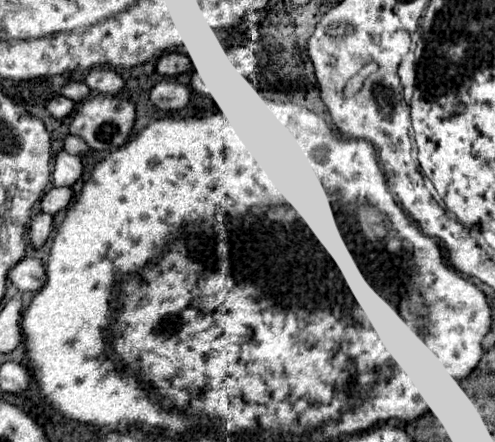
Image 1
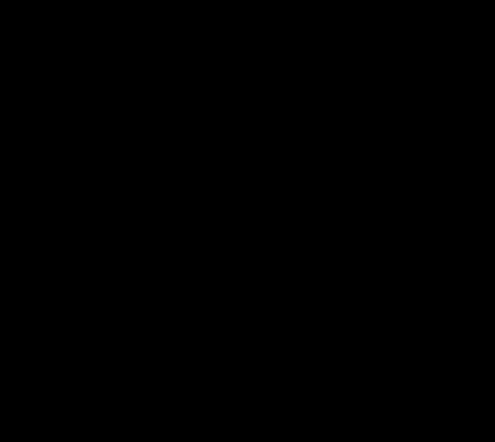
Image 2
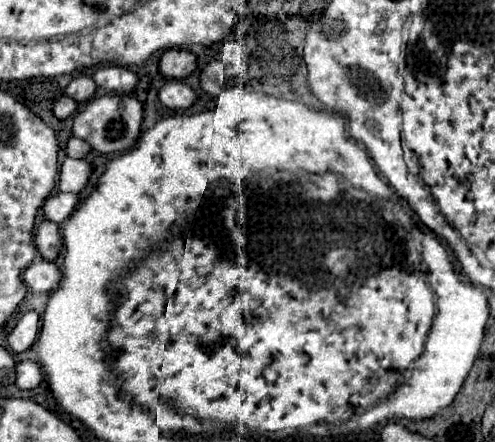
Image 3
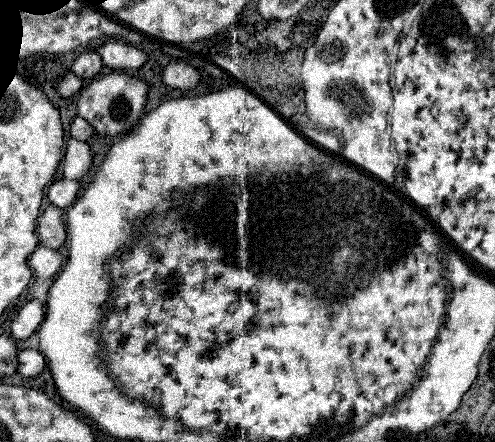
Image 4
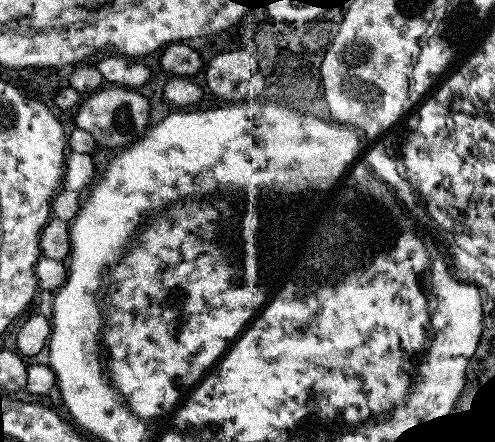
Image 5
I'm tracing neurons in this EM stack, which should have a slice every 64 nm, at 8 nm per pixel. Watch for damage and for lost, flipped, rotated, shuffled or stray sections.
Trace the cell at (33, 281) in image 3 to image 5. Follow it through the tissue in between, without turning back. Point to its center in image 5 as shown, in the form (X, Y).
(51, 273)

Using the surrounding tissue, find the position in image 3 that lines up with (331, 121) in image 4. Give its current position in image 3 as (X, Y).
(339, 99)

